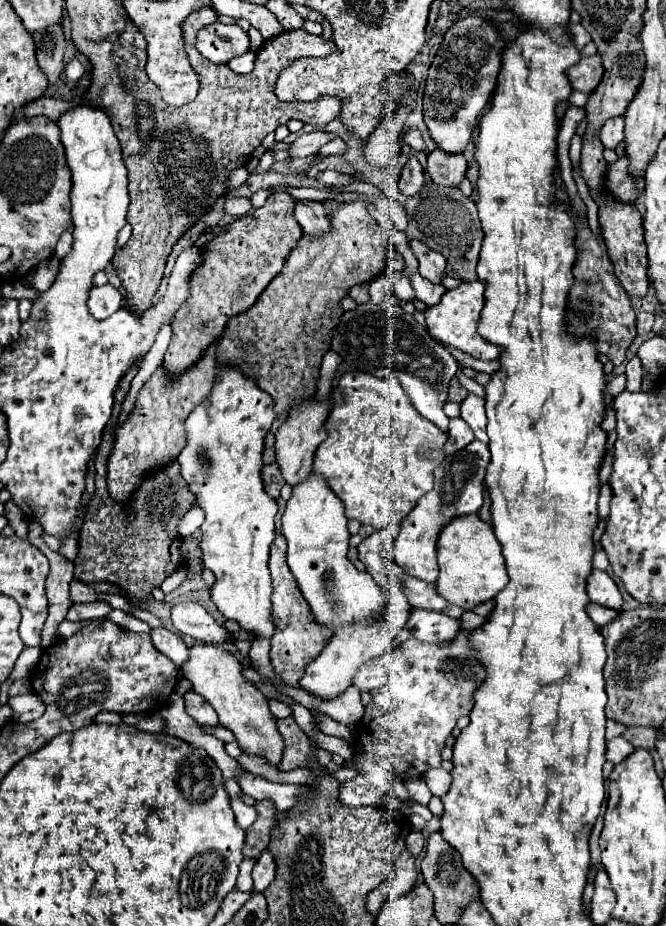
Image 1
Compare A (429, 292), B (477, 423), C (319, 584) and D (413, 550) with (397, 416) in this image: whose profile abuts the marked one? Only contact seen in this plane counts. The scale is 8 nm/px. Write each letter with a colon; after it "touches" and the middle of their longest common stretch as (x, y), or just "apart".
A: apart
B: apart
C: touches (333, 492)
D: touches (427, 492)

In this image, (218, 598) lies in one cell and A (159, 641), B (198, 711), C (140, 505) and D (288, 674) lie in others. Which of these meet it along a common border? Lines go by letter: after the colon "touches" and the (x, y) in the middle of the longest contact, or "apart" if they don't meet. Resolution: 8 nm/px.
A: apart
B: apart
C: touches (186, 482)
D: touches (271, 585)

